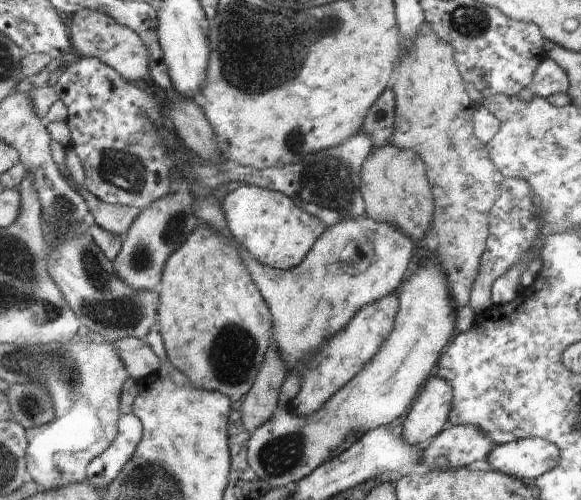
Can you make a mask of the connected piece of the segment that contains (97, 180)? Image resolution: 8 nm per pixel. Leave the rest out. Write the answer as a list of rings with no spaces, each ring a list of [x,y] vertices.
[[[81,57],[69,64],[54,84],[58,98],[67,107],[67,121],[71,130],[70,146],[83,164],[84,186],[99,200],[110,205],[135,207],[145,210],[158,198],[170,192],[171,167],[174,166],[170,145],[166,142],[167,130],[161,122],[145,112],[147,102],[159,104],[161,98],[121,78],[121,75],[108,64],[95,57]]]

